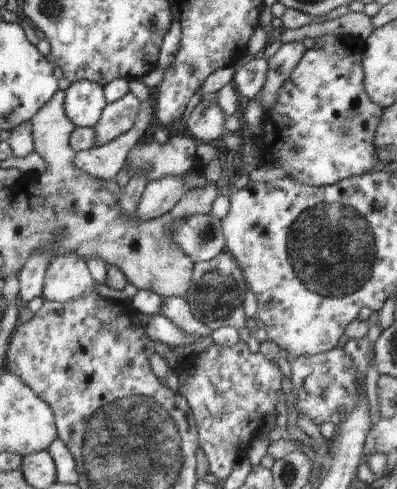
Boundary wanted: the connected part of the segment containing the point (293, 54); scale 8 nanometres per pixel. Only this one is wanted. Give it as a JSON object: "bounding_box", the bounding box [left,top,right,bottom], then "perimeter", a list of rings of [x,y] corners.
{"bounding_box":[256,42,307,112],"perimeter":[[[288,42],[282,44],[279,50],[267,59],[264,87],[256,97],[261,101],[265,112],[268,112],[277,100],[280,88],[286,79],[291,76],[292,70],[302,59],[307,48],[303,42]]]}

